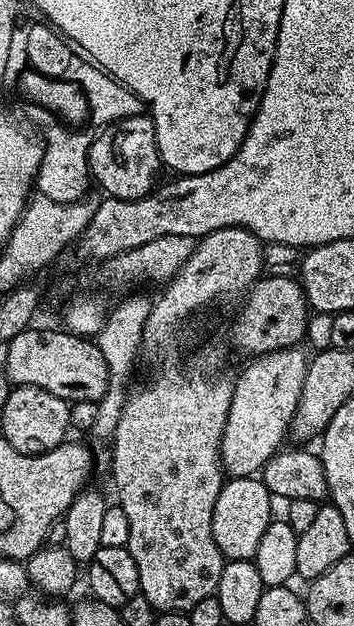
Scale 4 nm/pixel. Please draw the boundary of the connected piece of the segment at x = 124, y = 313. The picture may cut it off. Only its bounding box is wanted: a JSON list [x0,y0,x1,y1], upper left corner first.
[89,294,153,441]

